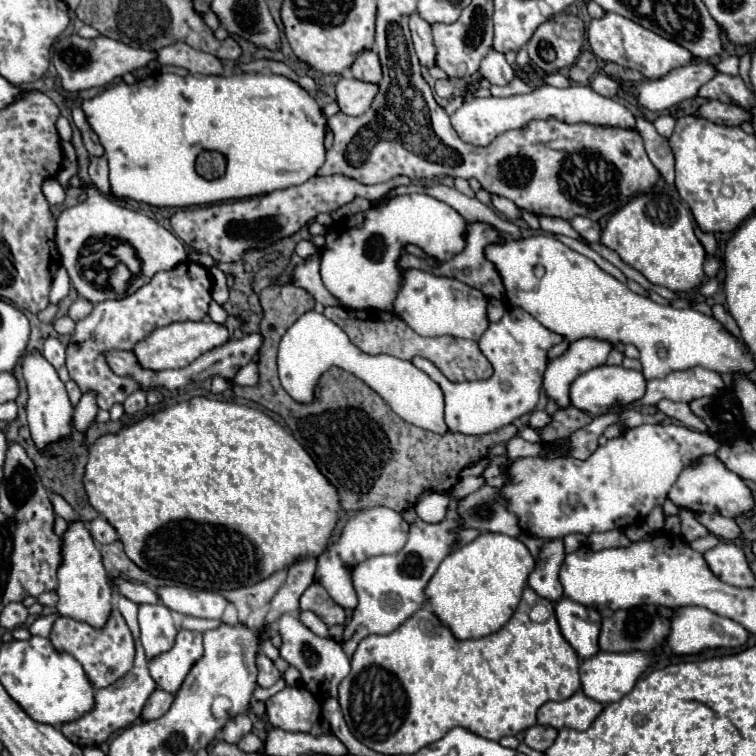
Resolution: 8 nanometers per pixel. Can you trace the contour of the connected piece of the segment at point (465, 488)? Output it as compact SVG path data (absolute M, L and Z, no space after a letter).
M466 476L466 478L460 478L458 484L450 490L450 494L456 496L456 498L464 498L464 496L472 494L476 488L480 488L484 482L486 482L484 476Z

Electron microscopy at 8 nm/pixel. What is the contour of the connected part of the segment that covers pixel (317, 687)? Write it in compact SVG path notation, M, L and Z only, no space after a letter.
M284 614L278 620L278 632L282 636L282 644L280 644L280 656L296 666L302 674L302 682L304 686L312 692L312 694L320 694L320 696L338 696L338 684L342 682L342 678L348 676L350 672L350 660L344 654L342 646L332 640L332 638L320 638L316 636L310 628L306 628L298 616L292 614Z

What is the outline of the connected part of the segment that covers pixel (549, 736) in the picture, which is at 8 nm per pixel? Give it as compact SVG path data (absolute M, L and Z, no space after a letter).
M536 724L536 726L532 726L532 728L528 728L528 730L526 730L524 742L526 742L530 748L534 748L534 750L544 752L546 748L550 748L550 746L554 744L556 736L558 736L558 730L556 730L556 728Z

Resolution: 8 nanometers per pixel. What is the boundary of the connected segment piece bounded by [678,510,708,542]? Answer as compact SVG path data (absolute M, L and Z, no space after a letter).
M680 510L680 520L682 520L682 538L686 542L694 542L702 536L708 534L708 530L694 518L694 514L690 510Z

